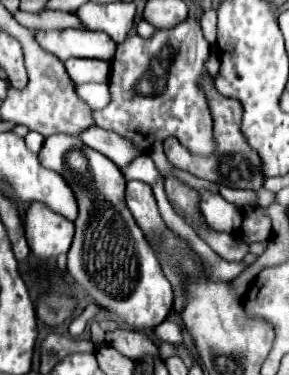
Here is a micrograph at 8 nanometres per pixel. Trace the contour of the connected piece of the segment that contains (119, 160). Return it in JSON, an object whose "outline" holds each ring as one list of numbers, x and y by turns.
{"outline":[[88,127,78,137,86,147,106,155,118,167,128,165,136,157,136,155,132,155,132,147,128,147,128,141,120,139,120,135,116,135,112,131,104,131,100,127]]}

